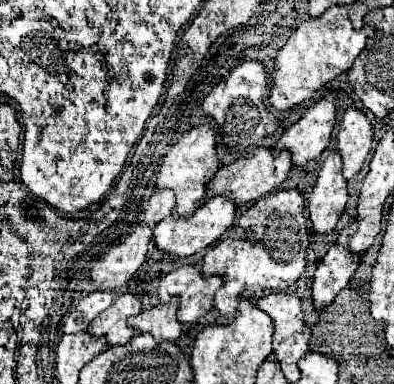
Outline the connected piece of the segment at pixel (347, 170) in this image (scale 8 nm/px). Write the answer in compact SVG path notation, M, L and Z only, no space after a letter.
M348 108L338 130L338 152L342 156L342 174L346 180L356 176L372 146L372 124L358 108Z

